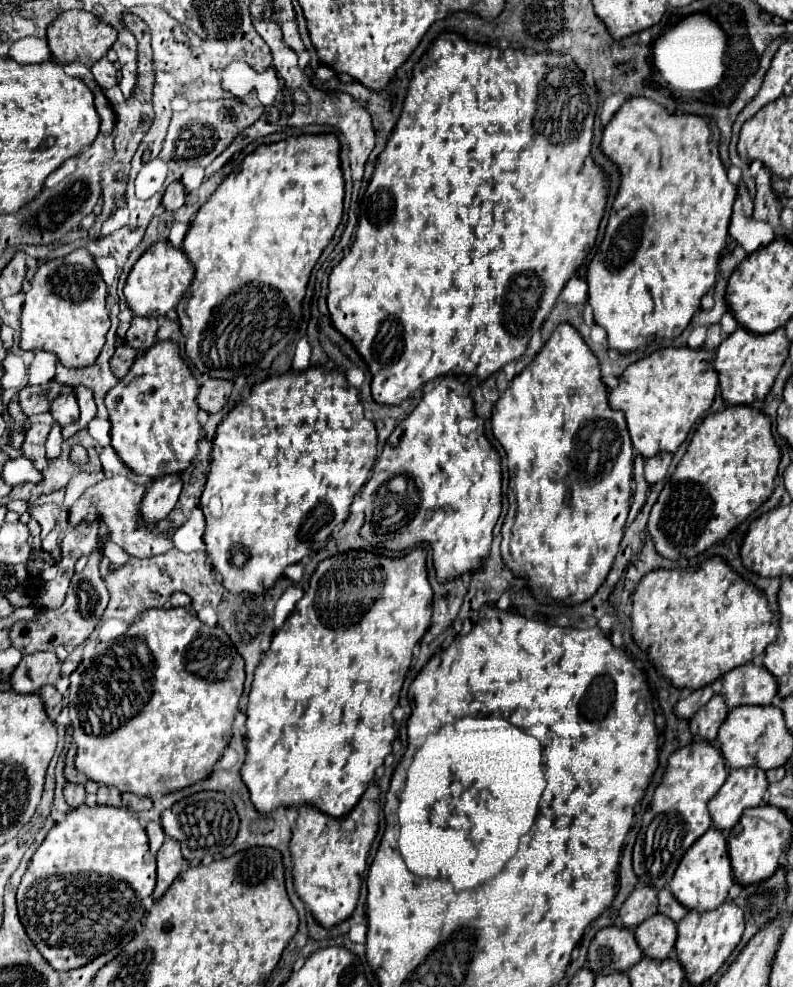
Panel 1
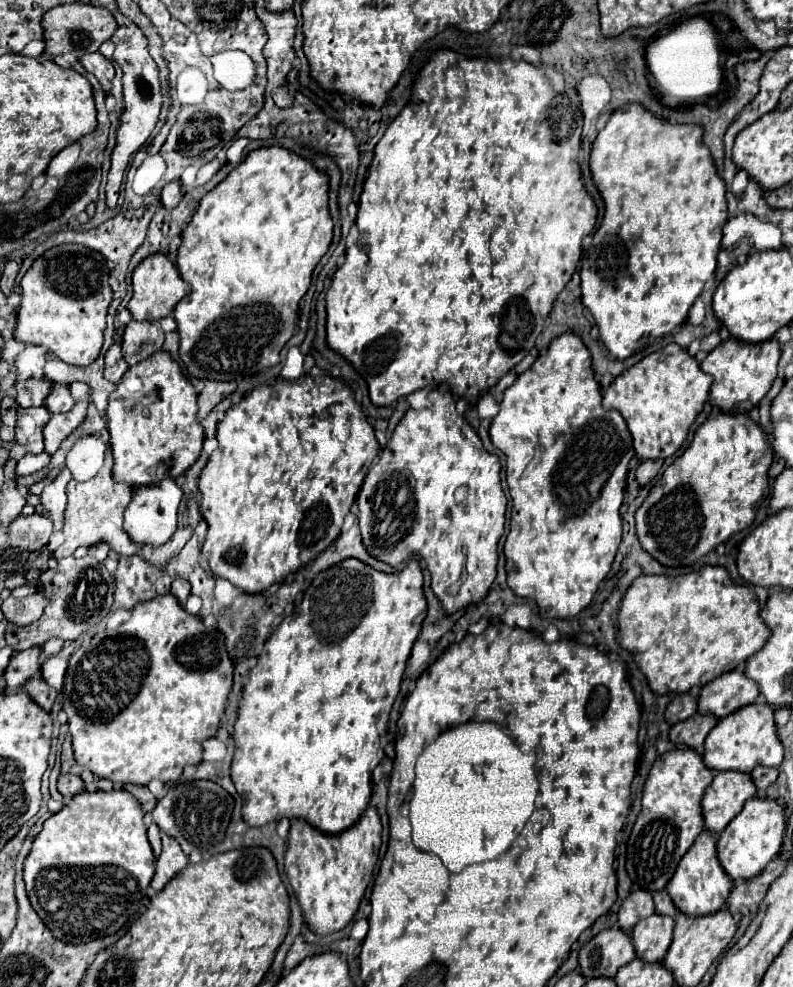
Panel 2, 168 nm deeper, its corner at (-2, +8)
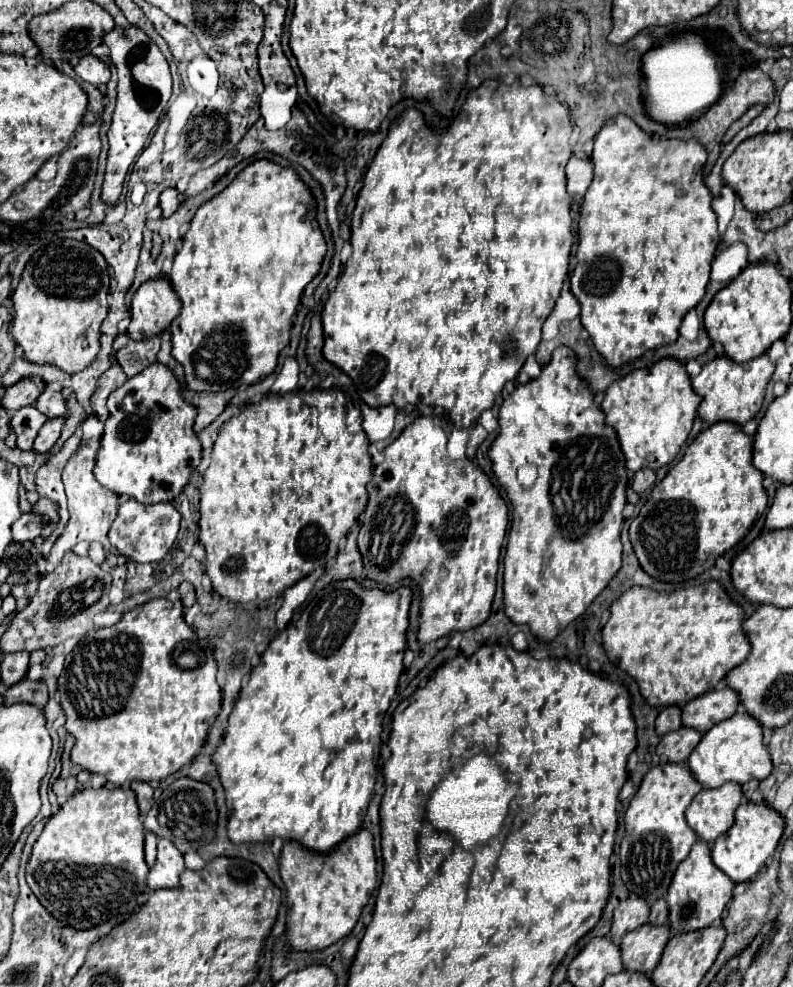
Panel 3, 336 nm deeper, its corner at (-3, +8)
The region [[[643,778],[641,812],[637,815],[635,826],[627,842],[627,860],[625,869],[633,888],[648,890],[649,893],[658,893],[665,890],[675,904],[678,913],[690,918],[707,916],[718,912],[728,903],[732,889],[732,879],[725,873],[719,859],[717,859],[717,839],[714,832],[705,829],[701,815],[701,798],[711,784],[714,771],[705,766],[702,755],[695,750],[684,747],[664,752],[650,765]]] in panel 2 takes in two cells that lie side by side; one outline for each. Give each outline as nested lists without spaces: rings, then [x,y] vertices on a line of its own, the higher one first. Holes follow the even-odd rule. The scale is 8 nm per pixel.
[[[684,747],[664,752],[650,765],[643,778],[641,812],[627,842],[625,869],[633,888],[658,893],[668,886],[681,858],[705,829],[701,798],[711,784],[714,771],[705,766],[702,755]]]
[[[703,829],[692,849],[681,858],[676,873],[673,873],[668,886],[664,889],[669,893],[678,913],[690,918],[707,916],[718,912],[723,905],[728,903],[728,897],[732,889],[732,879],[725,873],[725,870],[719,864],[719,859],[717,859],[717,839],[718,837],[714,832]]]

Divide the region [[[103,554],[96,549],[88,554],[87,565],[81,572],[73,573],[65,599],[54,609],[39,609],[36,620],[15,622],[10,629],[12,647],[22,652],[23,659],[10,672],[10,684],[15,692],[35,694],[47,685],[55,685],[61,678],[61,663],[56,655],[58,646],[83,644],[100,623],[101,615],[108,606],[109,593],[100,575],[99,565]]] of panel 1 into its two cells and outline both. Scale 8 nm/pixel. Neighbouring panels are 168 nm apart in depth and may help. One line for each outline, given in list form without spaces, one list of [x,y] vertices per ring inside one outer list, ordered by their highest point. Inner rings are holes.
[[[96,549],[88,554],[87,565],[81,572],[73,573],[65,599],[61,606],[54,609],[39,609],[36,620],[15,622],[10,629],[12,647],[23,655],[40,651],[56,651],[58,646],[79,646],[83,644],[100,623],[101,615],[108,606],[109,593],[100,575],[99,565],[103,554]]]
[[[40,651],[24,655],[10,672],[10,684],[15,692],[35,694],[47,685],[55,685],[61,678],[61,663],[56,651]]]

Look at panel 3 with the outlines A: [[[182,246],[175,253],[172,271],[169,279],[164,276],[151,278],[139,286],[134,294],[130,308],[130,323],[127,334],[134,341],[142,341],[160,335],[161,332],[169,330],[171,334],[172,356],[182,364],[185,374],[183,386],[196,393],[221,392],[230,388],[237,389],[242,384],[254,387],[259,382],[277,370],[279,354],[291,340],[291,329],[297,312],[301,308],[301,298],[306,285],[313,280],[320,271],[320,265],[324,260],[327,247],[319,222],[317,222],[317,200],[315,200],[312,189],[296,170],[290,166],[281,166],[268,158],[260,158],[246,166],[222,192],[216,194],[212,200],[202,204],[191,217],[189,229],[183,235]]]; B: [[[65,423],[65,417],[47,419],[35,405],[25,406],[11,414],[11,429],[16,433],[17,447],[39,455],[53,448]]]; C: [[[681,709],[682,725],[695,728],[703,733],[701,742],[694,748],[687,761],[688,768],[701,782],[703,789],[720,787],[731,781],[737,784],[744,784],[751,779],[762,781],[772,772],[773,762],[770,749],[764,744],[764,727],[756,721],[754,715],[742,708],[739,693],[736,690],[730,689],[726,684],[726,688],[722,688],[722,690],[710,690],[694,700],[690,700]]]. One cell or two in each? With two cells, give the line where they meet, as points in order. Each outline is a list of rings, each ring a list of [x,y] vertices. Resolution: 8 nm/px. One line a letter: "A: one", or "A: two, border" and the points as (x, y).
A: two, border (169, 279), (171, 286), (179, 297), (180, 306), (178, 313), (169, 323), (168, 329)
B: two, border (47, 419), (37, 431), (33, 442), (34, 450)
C: two, border (741, 708), (737, 709), (729, 717), (714, 723), (703, 733)

